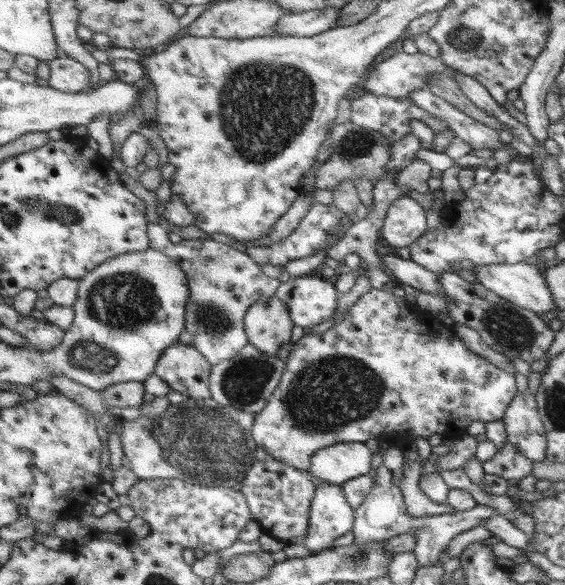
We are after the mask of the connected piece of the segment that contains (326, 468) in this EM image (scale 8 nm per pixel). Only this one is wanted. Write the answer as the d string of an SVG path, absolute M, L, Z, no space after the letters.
M340 442L334 448L322 448L310 460L310 472L326 484L348 484L356 476L372 472L374 454L366 444Z

